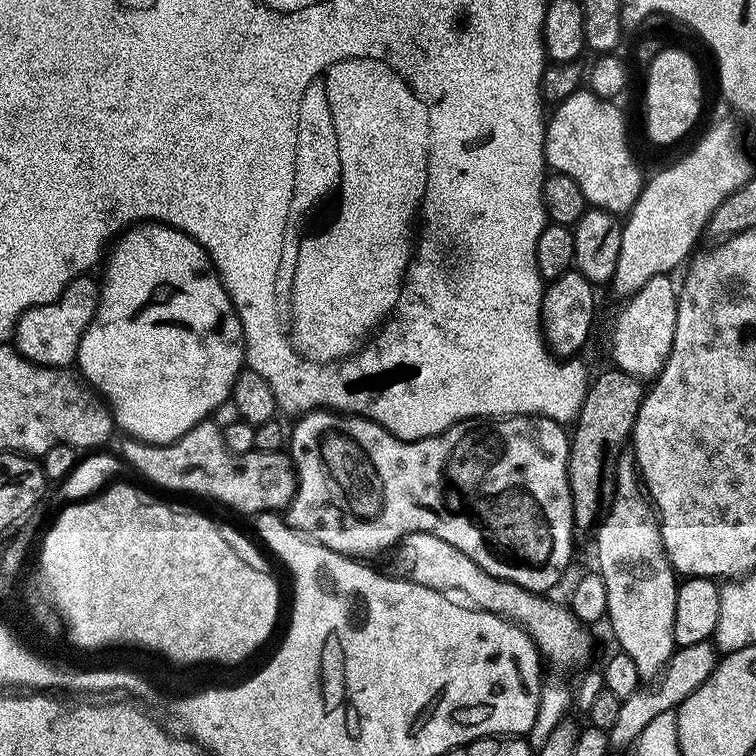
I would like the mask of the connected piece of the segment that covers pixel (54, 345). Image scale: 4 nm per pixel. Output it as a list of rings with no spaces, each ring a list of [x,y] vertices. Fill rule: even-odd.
[[[91,275],[76,276],[64,287],[64,292],[54,302],[34,306],[18,318],[14,333],[14,347],[26,359],[48,368],[68,368],[80,349],[82,334],[96,317],[100,301],[100,284],[92,281]]]

